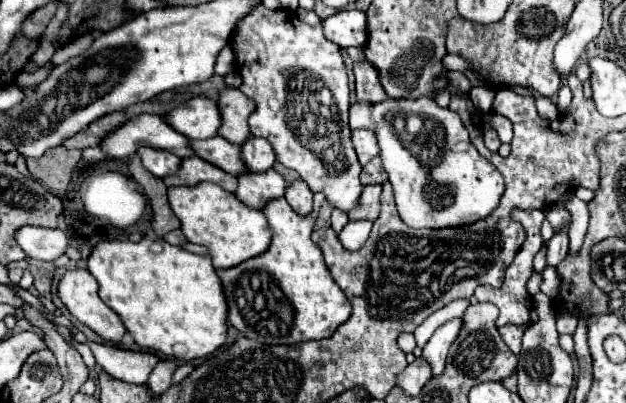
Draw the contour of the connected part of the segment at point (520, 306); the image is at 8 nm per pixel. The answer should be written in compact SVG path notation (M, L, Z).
M514 209L512 211L512 219L518 219L518 221L522 221L524 223L524 219L528 221L532 221L532 223L536 223L536 217L538 217L538 243L524 243L522 245L522 249L518 251L518 255L514 257L514 261L508 265L508 269L506 269L506 277L504 277L504 283L502 283L502 287L500 289L494 289L494 287L490 287L490 285L480 285L478 289L476 289L476 293L474 293L474 297L478 299L478 301L488 301L488 303L494 303L498 309L500 309L500 315L498 315L498 319L496 319L496 325L498 327L502 327L502 325L508 325L508 323L528 323L530 321L530 311L532 311L532 307L534 307L534 303L532 303L532 297L530 297L530 293L528 293L528 289L526 289L526 283L528 283L528 279L530 279L530 275L532 275L532 259L534 259L534 255L540 251L540 247L542 247L542 237L540 237L540 211L520 211L520 209Z

